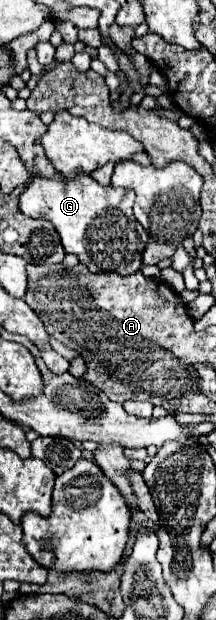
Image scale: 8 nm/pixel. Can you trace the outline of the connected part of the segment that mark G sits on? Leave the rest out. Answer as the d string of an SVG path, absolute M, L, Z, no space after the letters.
M57 172L53 178L33 176L19 198L19 210L25 216L49 220L59 232L65 252L79 256L81 264L85 264L91 272L117 272L121 276L129 276L141 268L141 252L145 250L145 244L149 240L145 228L133 216L133 200L135 200L133 190L101 186L89 174L83 172L77 172L75 178L65 178L63 174Z

